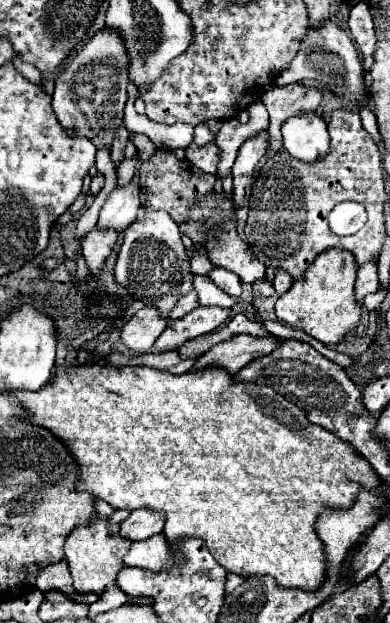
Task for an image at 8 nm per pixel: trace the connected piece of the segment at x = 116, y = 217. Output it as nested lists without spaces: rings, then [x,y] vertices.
[[[133,180],[125,186],[115,186],[115,190],[109,194],[107,202],[101,208],[99,226],[125,230],[137,218],[139,210],[141,210],[139,186]]]

